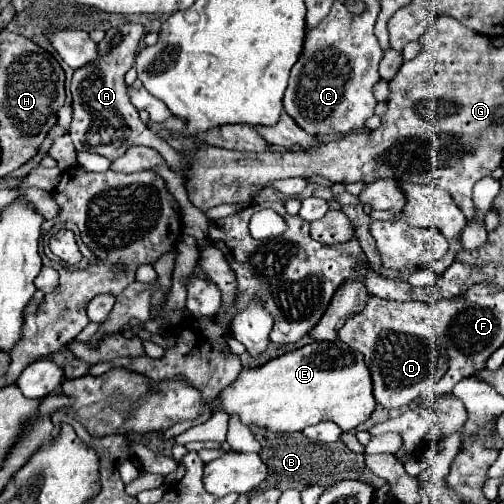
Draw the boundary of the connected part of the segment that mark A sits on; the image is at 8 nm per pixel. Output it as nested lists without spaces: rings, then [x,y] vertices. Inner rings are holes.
[[[125,23],[125,25],[109,29],[105,33],[105,39],[99,43],[103,57],[95,63],[89,63],[89,65],[75,71],[73,81],[71,81],[73,121],[71,121],[69,135],[71,135],[77,151],[97,153],[97,155],[103,155],[111,161],[121,157],[131,145],[153,147],[167,162],[169,169],[183,177],[183,169],[187,167],[183,153],[173,149],[157,133],[153,133],[139,119],[135,105],[127,99],[127,85],[125,85],[123,77],[135,61],[137,47],[139,47],[139,41],[143,35],[145,35],[145,27],[141,23]],[[175,151],[177,151],[177,155],[175,155]]]

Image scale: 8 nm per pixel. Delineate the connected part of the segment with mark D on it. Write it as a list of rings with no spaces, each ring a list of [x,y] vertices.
[[[371,297],[367,307],[341,327],[339,341],[363,353],[365,365],[371,371],[377,405],[385,409],[397,409],[423,395],[445,375],[447,351],[443,343],[439,343],[439,331],[443,331],[443,325],[437,303],[397,303]]]

